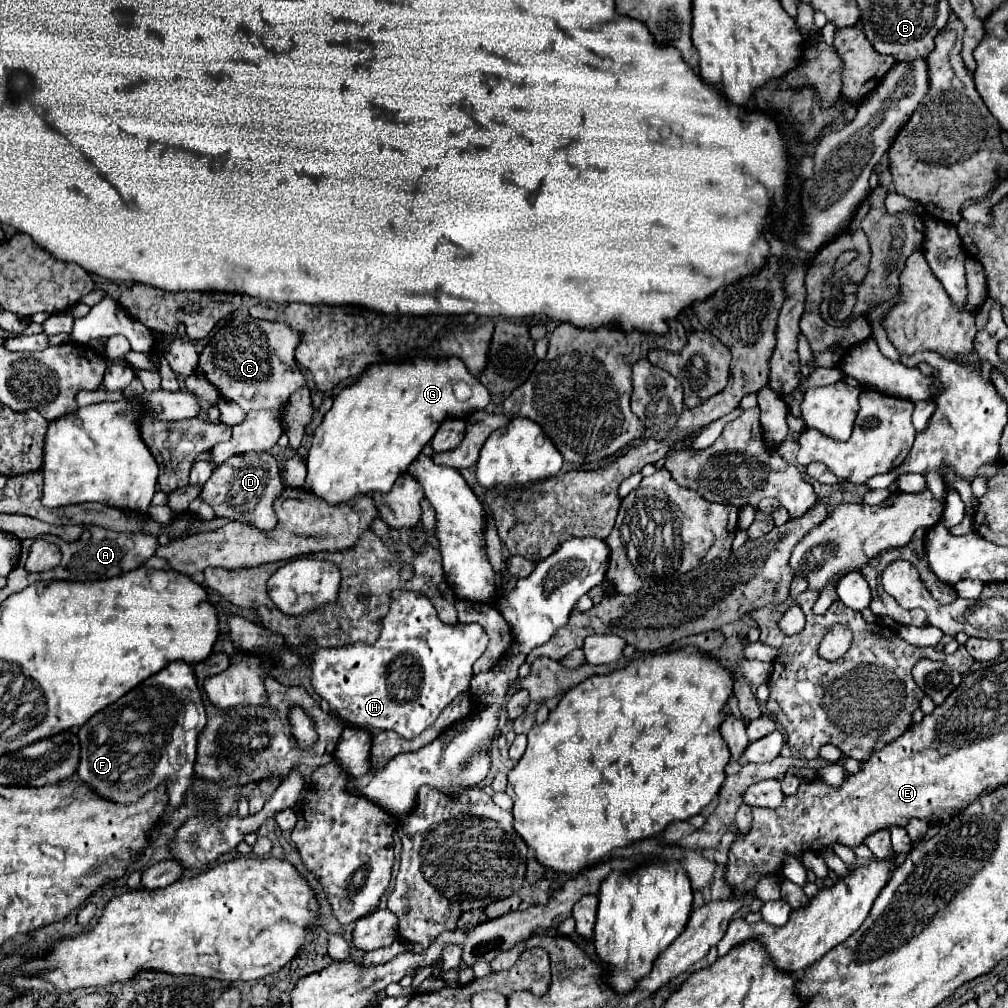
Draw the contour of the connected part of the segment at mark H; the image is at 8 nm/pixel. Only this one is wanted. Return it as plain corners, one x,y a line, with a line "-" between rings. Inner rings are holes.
398,591
390,601
390,611
382,621
382,633
376,643
350,643
340,649
320,649
312,659
312,691
322,697
330,711
344,725
356,729
396,731
402,739
412,739
430,727
440,711
450,705
458,693
466,691
472,679
472,665
484,653
488,635
480,625
446,625
438,619
432,601
416,591

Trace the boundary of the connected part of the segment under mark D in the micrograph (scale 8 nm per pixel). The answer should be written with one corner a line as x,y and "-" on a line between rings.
242,453
230,457
222,465
216,465
200,497
214,509
216,517
250,523
262,531
270,531
276,525
276,513
272,505
282,491
284,485
282,485
280,469
270,453

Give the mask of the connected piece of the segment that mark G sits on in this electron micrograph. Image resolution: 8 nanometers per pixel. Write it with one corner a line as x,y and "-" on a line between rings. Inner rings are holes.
414,357
402,363
370,365
358,381
334,397
332,409
318,425
306,457
306,489
332,505
372,491
390,491
444,419
454,415
464,419
474,411
482,411
488,403
488,389
468,373
458,357
-
462,379
472,391
466,401
458,401
454,395
454,383

